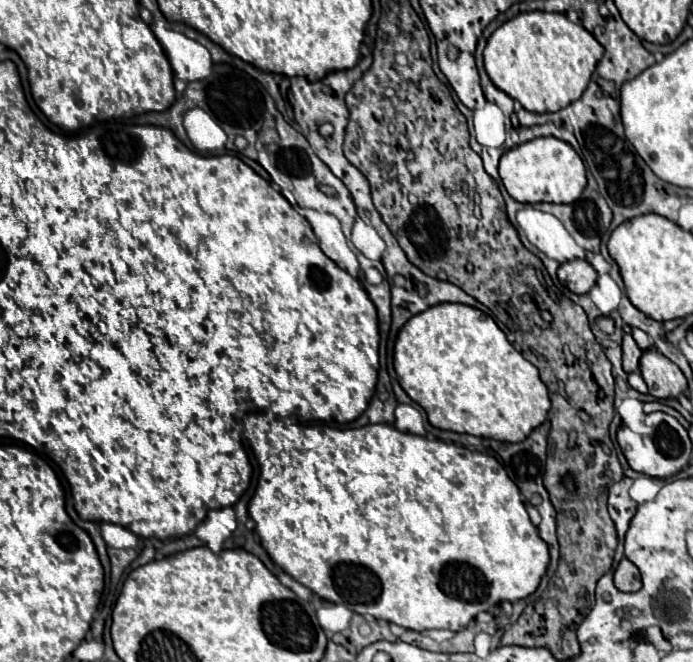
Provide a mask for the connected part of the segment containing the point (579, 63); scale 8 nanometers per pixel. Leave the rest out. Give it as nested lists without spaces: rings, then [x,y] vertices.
[[[530,11],[502,23],[488,39],[484,67],[492,83],[536,113],[560,111],[576,101],[602,59],[604,47],[582,27],[562,13]]]

